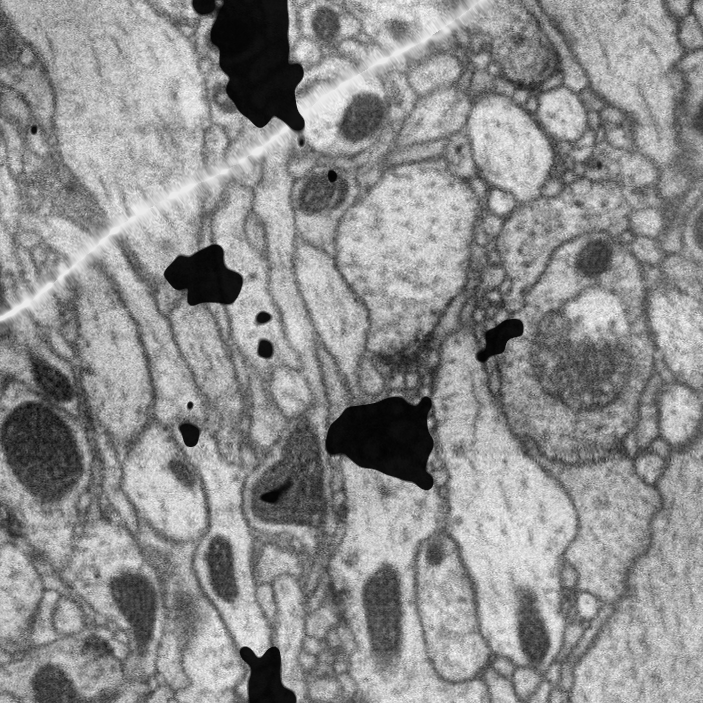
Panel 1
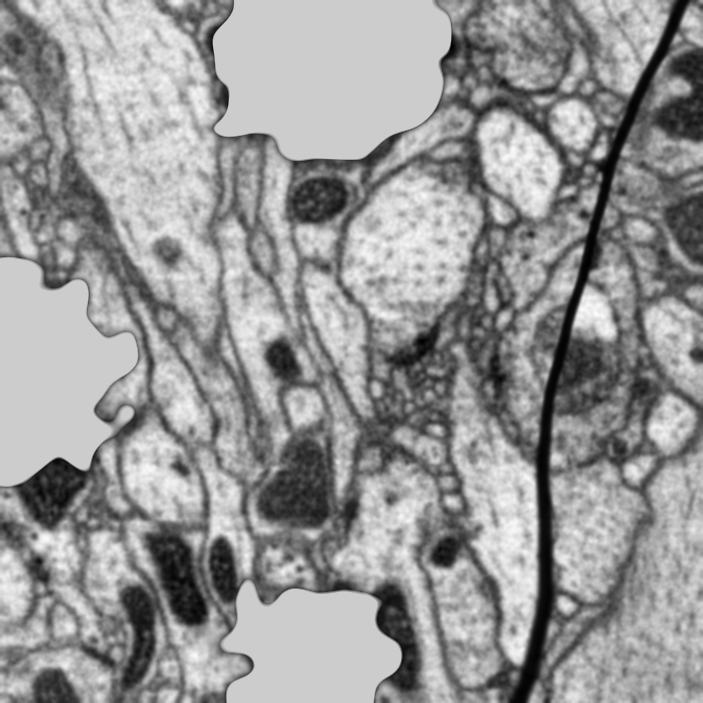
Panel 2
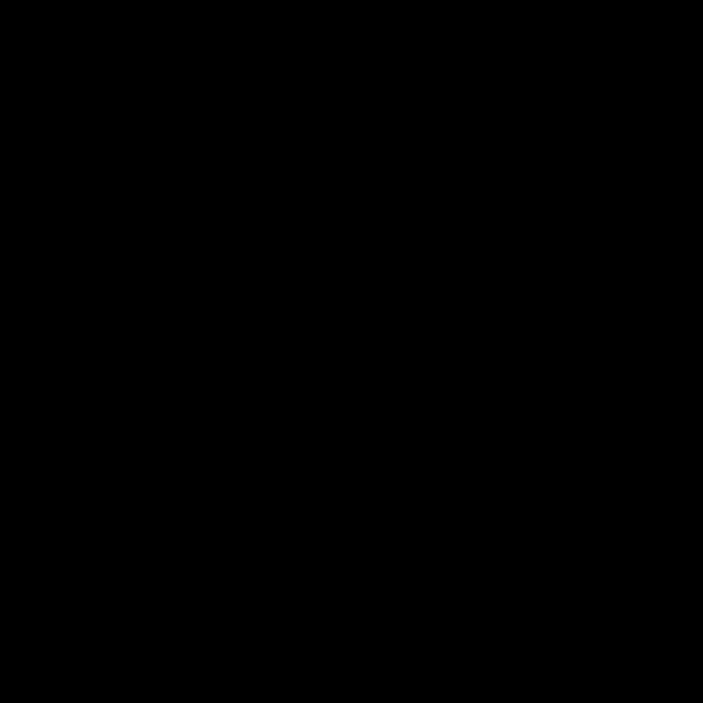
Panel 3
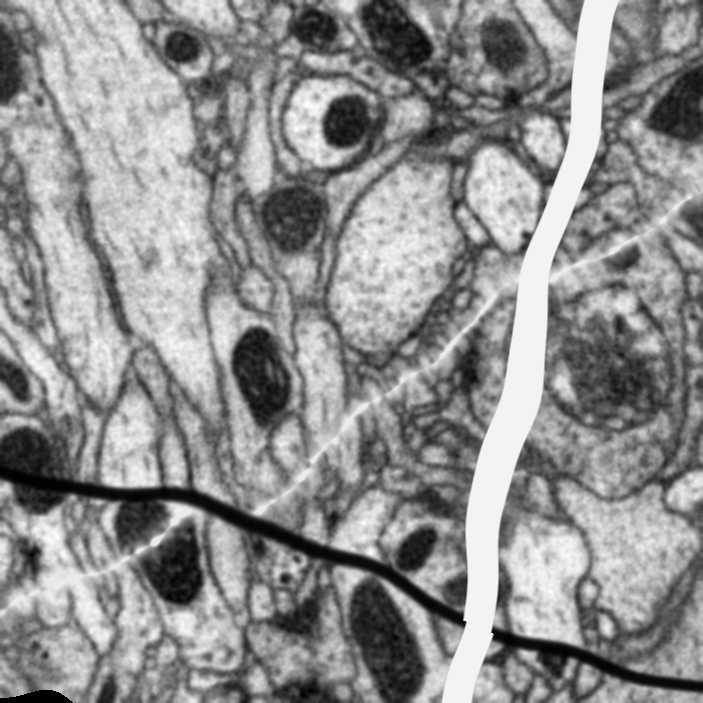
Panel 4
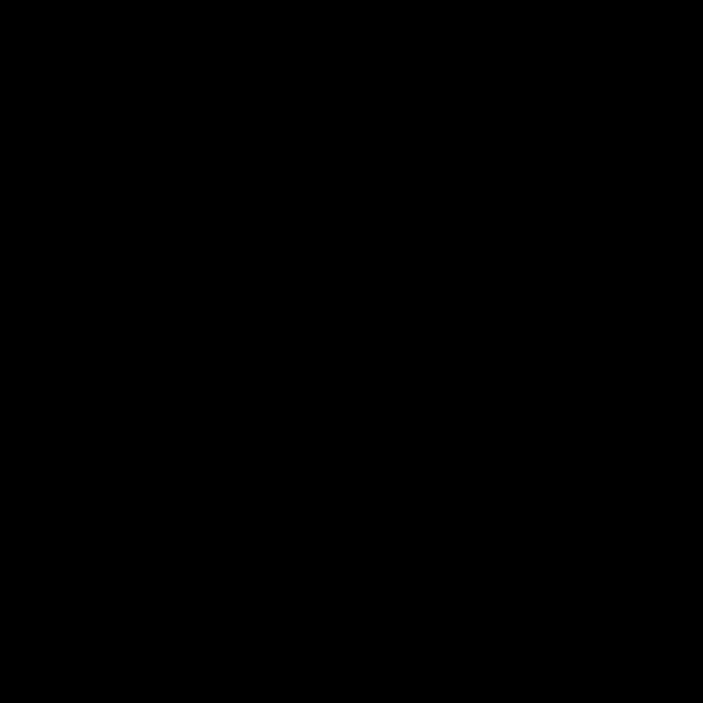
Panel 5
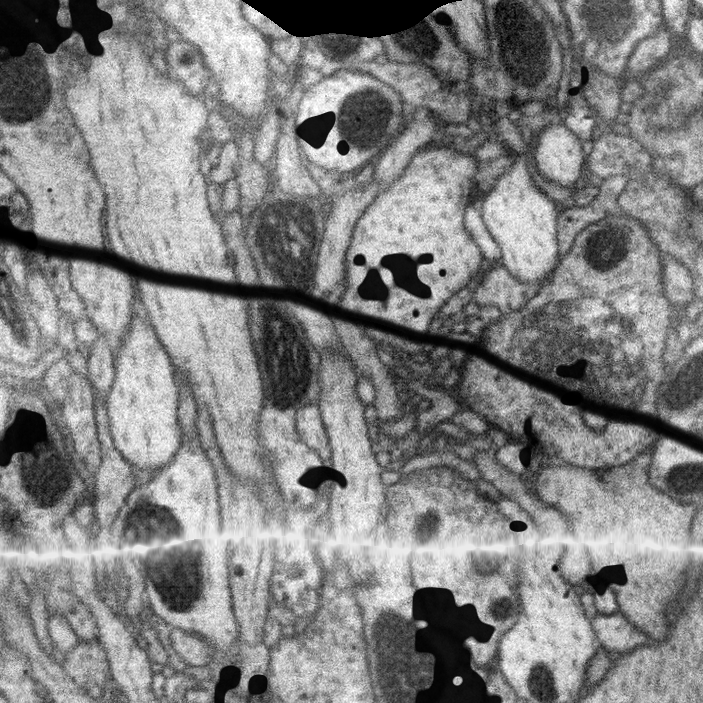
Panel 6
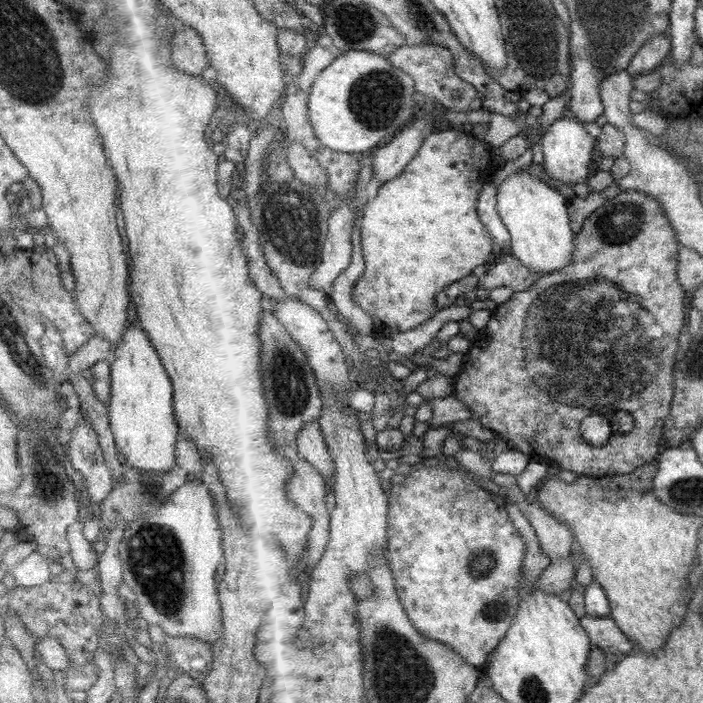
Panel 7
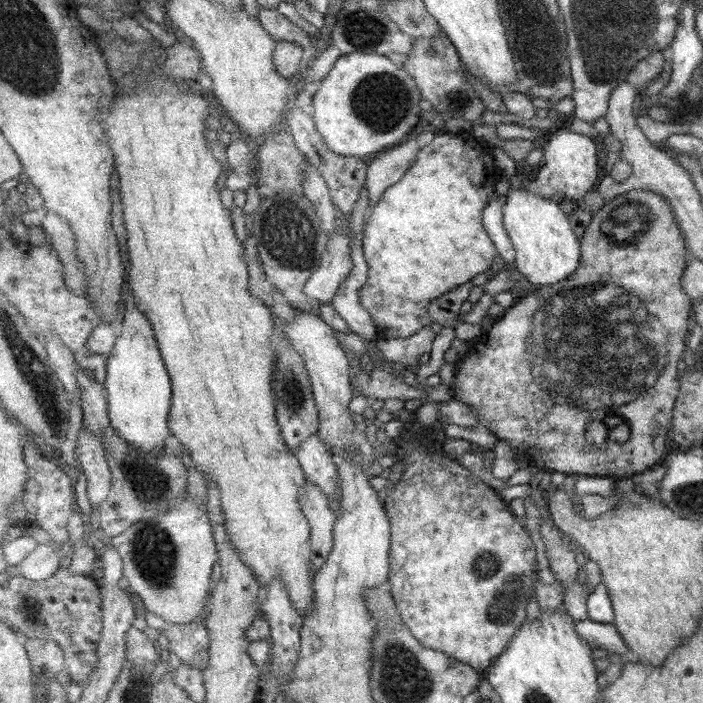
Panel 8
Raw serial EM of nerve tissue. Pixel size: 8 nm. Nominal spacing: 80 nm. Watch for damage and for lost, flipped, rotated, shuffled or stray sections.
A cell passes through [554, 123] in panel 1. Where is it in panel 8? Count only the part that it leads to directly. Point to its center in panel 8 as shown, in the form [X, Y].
[571, 171]

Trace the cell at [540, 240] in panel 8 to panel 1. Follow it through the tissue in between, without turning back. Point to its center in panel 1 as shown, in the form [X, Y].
[513, 154]

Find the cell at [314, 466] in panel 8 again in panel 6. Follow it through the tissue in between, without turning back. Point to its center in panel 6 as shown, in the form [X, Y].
[310, 423]

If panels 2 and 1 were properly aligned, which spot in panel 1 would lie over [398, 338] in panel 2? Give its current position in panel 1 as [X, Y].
[398, 334]

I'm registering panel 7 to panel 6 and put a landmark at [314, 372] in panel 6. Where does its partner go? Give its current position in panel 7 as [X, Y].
[314, 384]

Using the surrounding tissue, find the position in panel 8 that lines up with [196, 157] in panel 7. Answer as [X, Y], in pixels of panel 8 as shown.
[199, 162]

